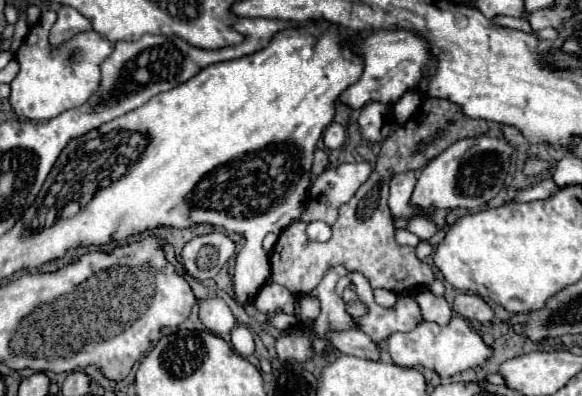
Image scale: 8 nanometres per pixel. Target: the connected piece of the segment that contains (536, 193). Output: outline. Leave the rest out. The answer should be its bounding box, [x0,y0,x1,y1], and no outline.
[513,179,559,201]

